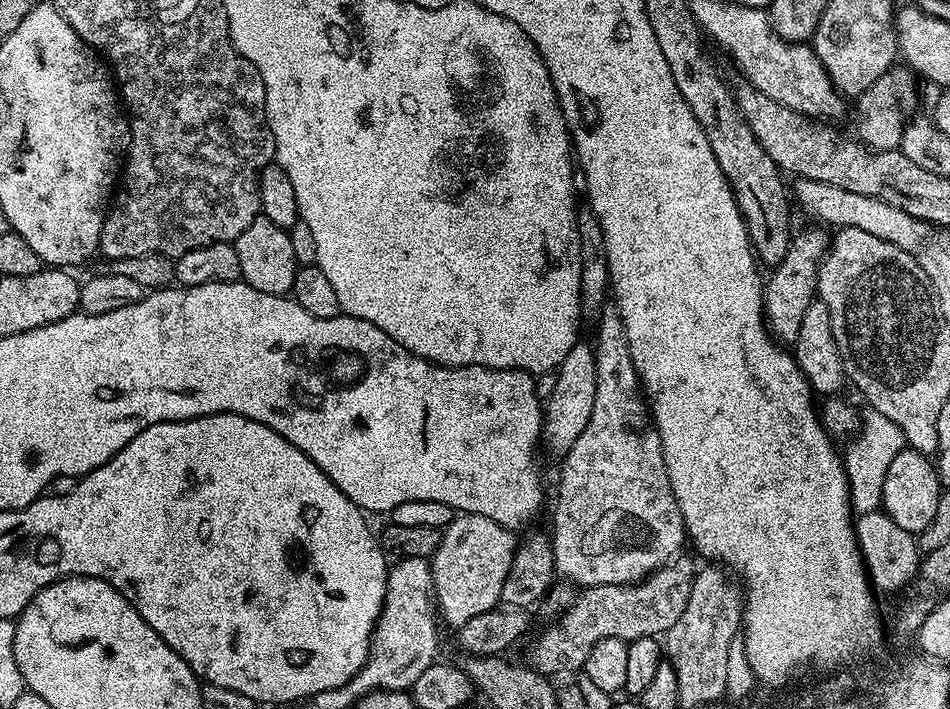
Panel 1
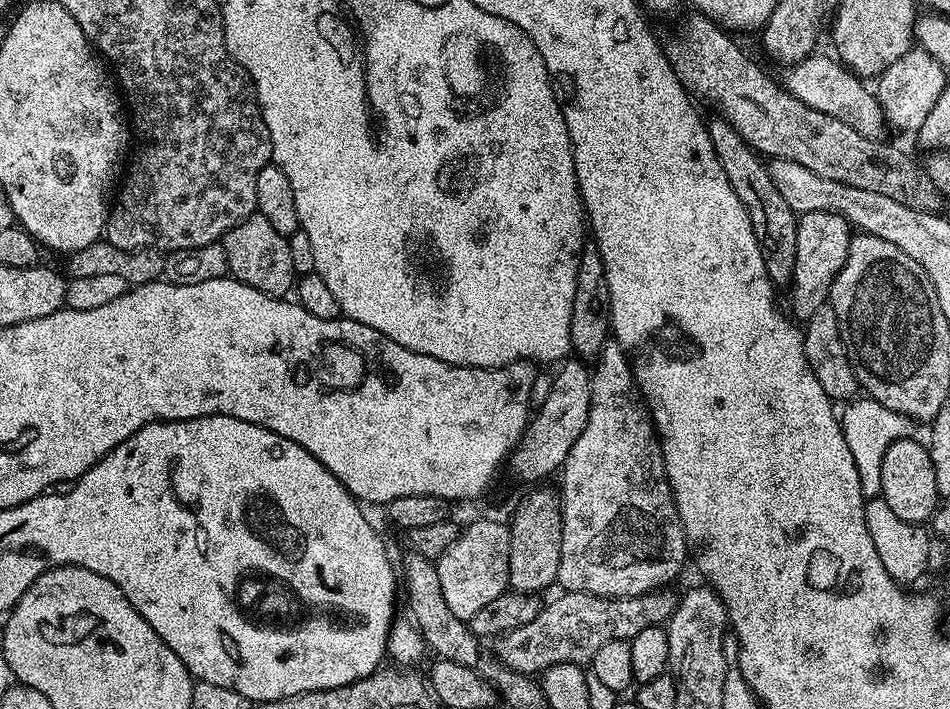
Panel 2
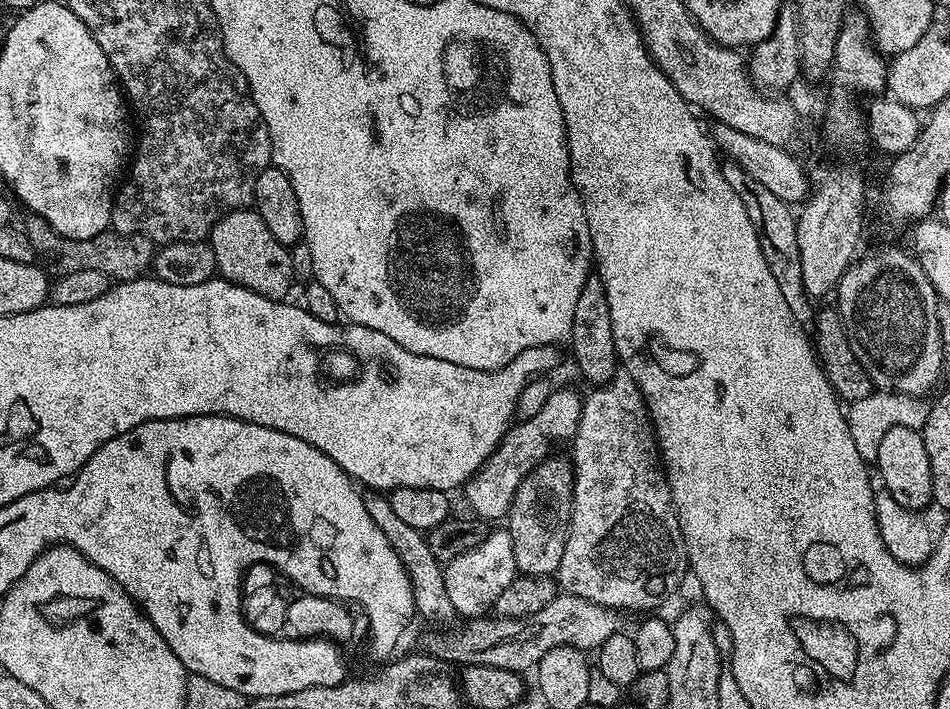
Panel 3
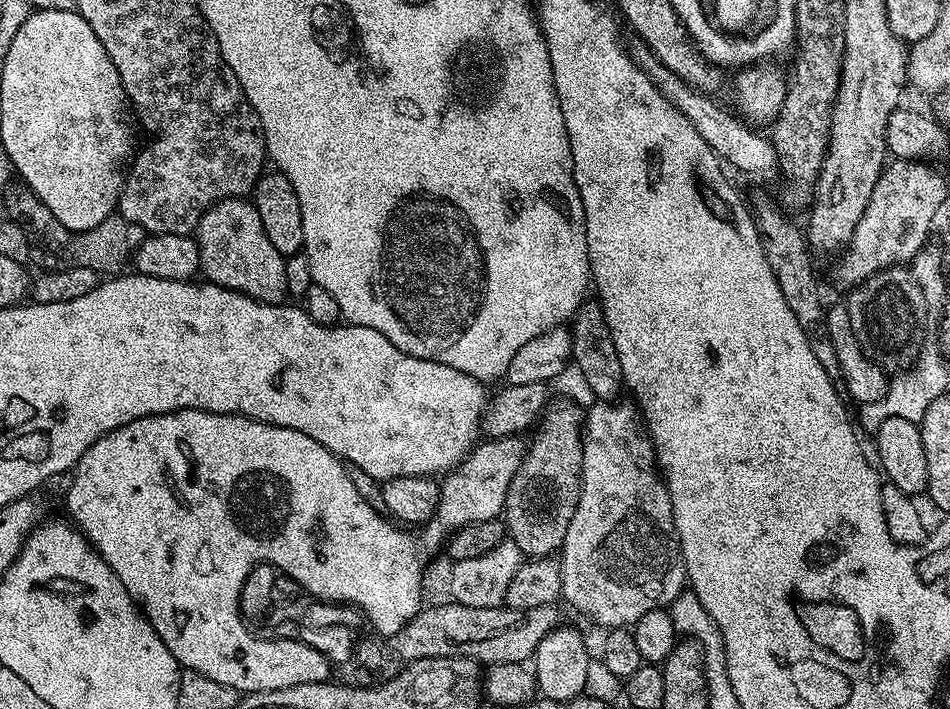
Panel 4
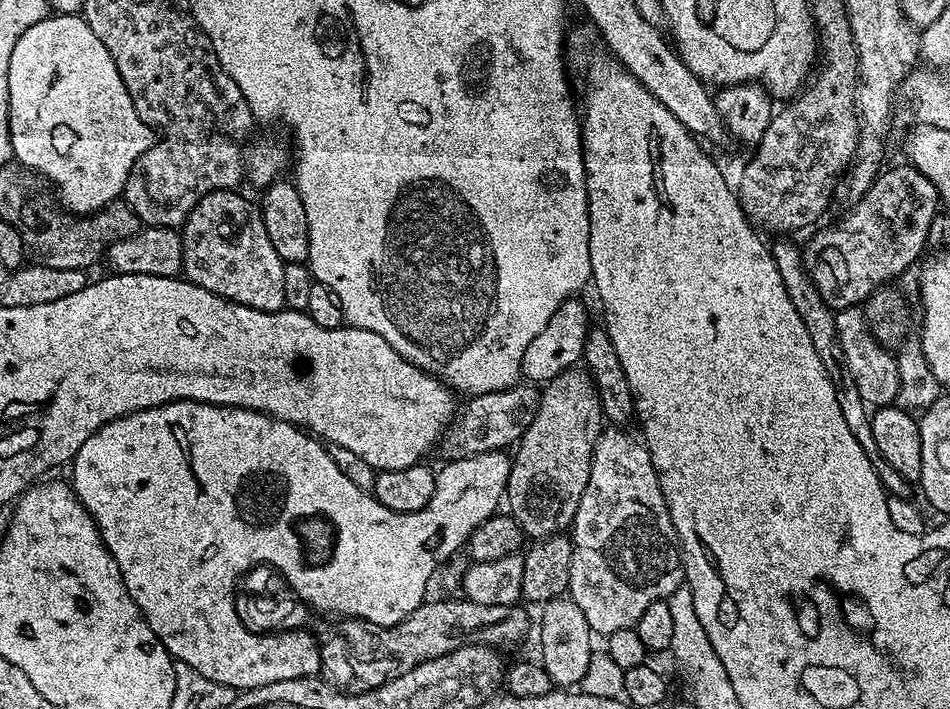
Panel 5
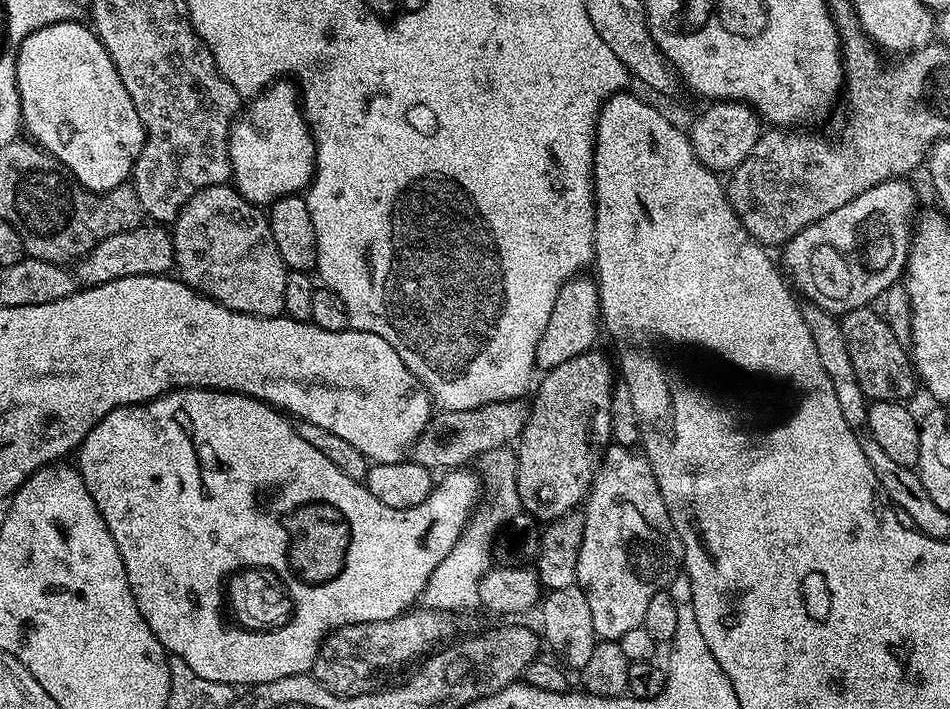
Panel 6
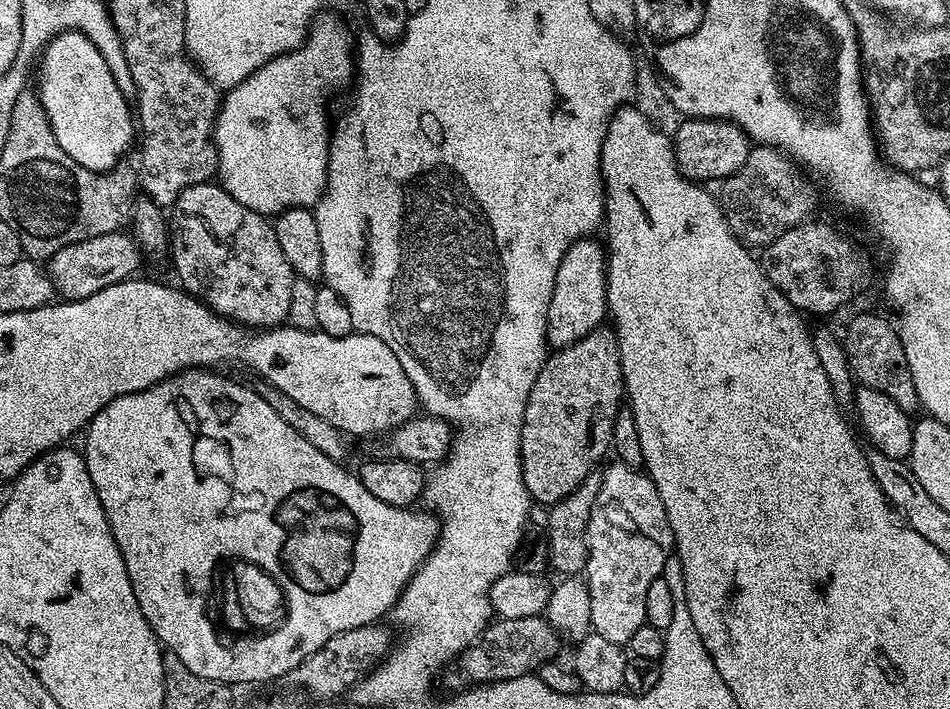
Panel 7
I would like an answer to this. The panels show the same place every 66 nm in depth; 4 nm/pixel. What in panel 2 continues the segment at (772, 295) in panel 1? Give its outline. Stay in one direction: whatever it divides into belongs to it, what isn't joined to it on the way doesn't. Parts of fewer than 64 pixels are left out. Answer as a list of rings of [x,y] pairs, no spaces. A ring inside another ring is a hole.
[[[822,210],[803,213],[797,219],[796,229],[798,230],[798,251],[794,253],[794,274],[787,292],[789,291],[788,296],[792,299],[791,315],[797,321],[806,322],[810,314],[818,310],[818,306],[829,303],[832,283],[838,270],[842,270],[846,262],[854,232],[848,221],[842,219],[836,212]]]

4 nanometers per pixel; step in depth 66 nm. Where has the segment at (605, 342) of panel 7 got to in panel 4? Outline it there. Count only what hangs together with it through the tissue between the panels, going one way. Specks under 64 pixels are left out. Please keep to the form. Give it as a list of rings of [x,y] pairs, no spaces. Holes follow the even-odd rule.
[[[568,400],[555,404],[556,401],[539,421],[536,437],[527,445],[524,461],[518,466],[518,474],[514,474],[514,482],[510,482],[504,503],[502,521],[507,539],[516,543],[524,558],[559,553],[580,497],[586,412]]]

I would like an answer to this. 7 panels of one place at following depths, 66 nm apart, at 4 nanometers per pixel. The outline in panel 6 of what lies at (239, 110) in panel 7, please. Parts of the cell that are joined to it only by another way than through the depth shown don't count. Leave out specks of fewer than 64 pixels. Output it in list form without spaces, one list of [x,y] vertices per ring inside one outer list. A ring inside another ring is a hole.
[[[277,82],[269,84],[259,96],[251,101],[252,104],[244,111],[237,115],[232,122],[232,130],[228,135],[228,149],[230,150],[230,162],[232,163],[232,178],[231,183],[234,185],[236,191],[240,192],[247,198],[247,200],[257,206],[270,206],[278,198],[283,196],[294,196],[303,193],[308,185],[312,183],[312,174],[316,171],[316,143],[312,141],[312,133],[308,130],[308,123],[304,121],[304,110],[301,101],[298,99],[297,93],[292,91],[284,84],[284,82]]]

